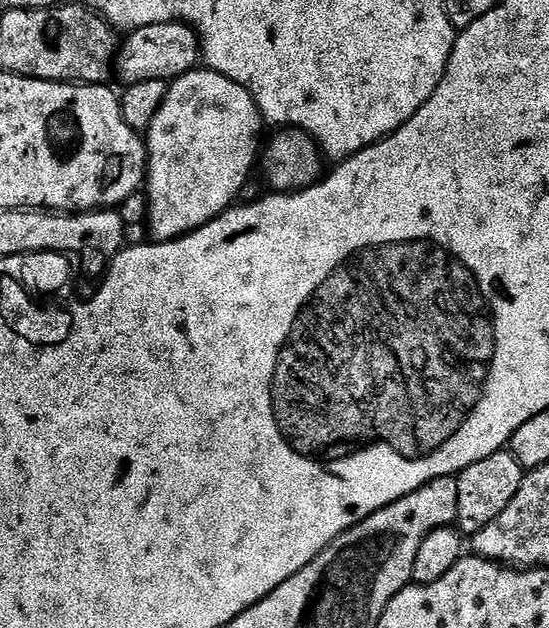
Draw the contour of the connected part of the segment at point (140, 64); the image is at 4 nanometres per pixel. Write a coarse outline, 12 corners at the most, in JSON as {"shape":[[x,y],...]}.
{"shape":[[182,22],[126,33],[123,86],[196,71],[199,35]]}

